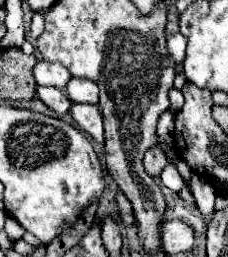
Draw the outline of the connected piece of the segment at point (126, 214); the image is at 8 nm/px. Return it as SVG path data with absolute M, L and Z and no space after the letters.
M118 190L116 200L118 200L118 216L120 216L120 220L122 220L126 226L132 226L132 224L136 222L136 218L134 218L134 212L132 212L132 204L130 204L130 200L124 196L122 190Z

